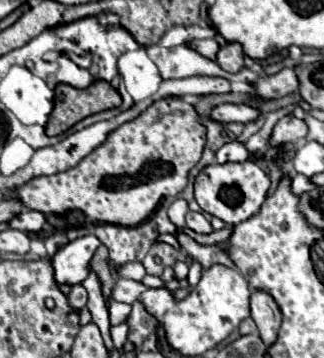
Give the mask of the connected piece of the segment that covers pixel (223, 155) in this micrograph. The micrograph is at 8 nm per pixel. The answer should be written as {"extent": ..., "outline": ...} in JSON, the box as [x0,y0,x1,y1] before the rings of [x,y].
{"extent":[217,142,249,164],"outline":[[[227,142],[223,148],[217,152],[217,164],[227,164],[227,162],[247,162],[249,152],[241,142]]]}

